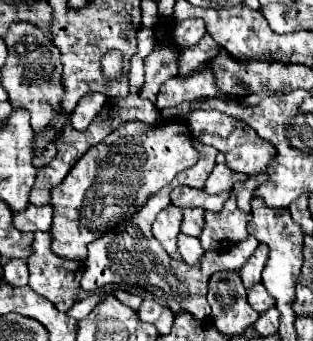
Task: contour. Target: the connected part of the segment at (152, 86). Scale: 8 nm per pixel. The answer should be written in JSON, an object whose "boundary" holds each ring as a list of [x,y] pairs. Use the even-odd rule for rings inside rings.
{"boundary":[[[156,43],[154,51],[144,59],[146,83],[140,89],[140,97],[156,103],[156,95],[164,81],[178,75],[178,53],[168,43]]]}

